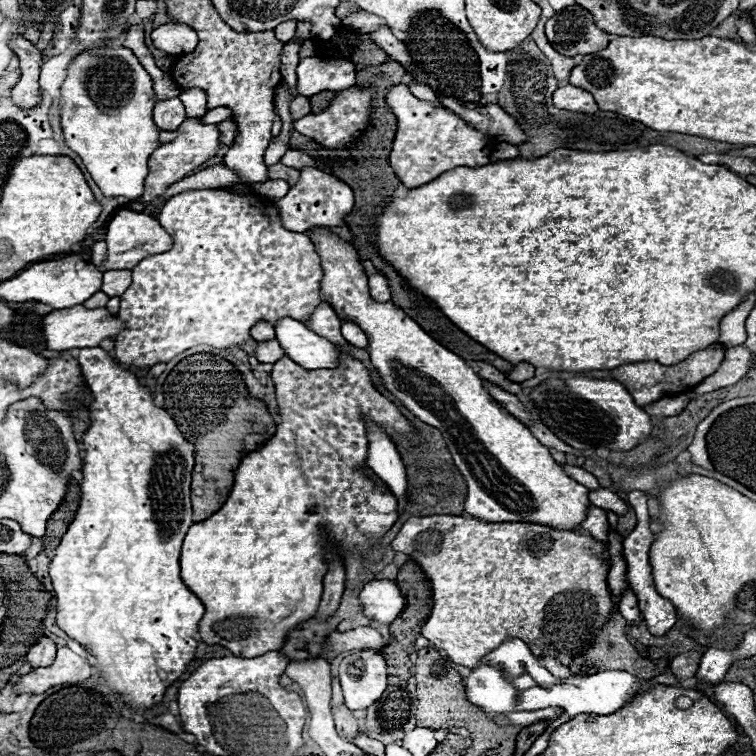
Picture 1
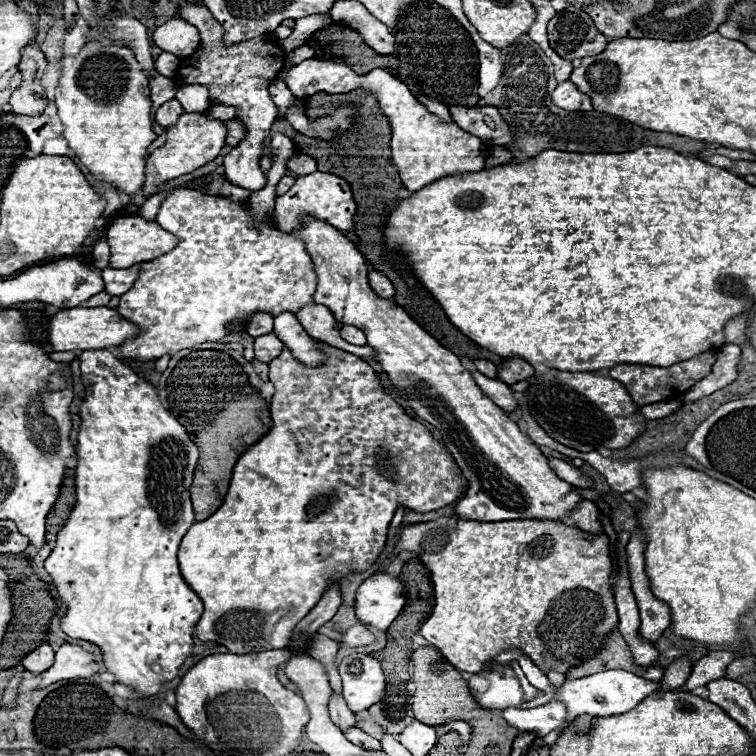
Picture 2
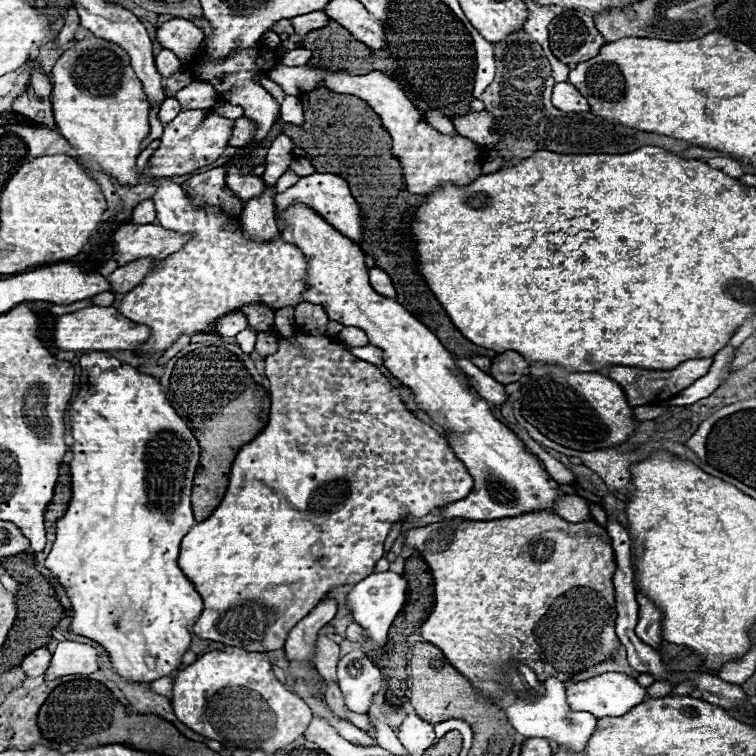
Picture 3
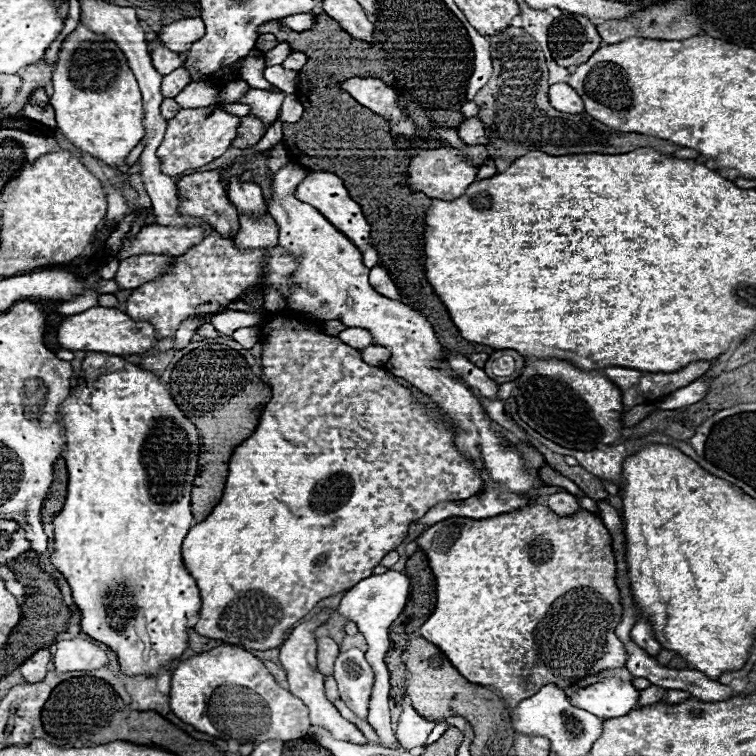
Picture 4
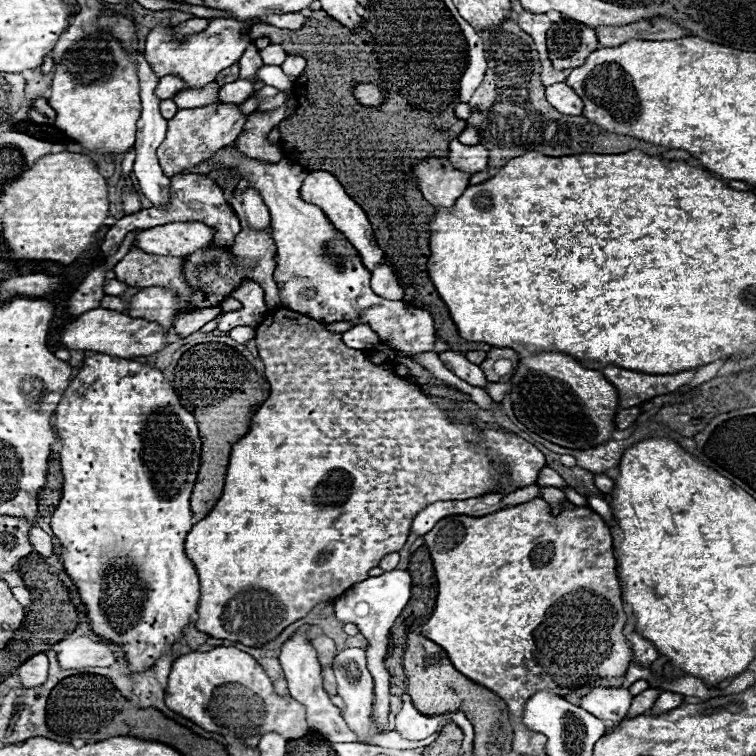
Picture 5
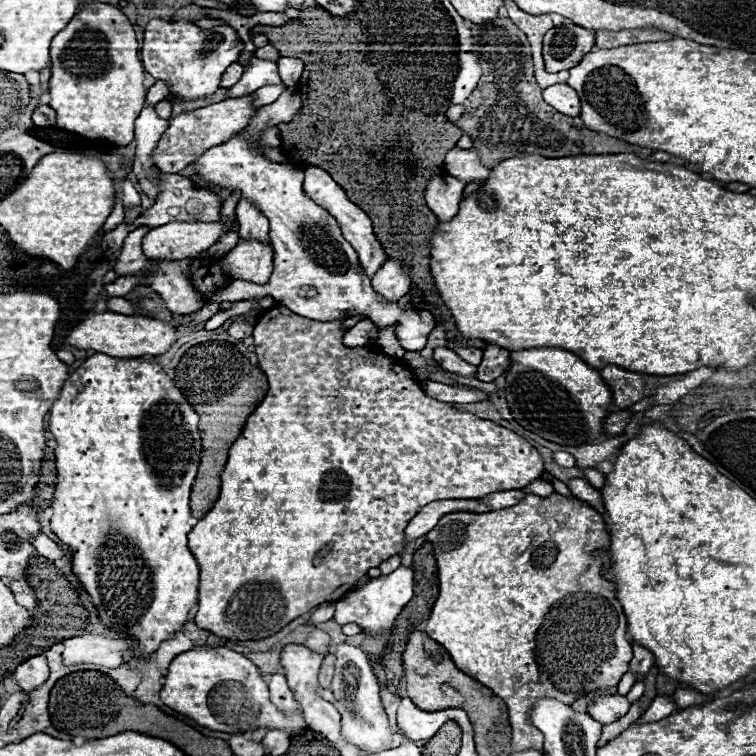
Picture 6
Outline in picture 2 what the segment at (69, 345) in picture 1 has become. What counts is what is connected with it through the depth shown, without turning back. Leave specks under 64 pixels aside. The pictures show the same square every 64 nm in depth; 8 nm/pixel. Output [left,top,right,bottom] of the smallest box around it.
[48,306,138,352]

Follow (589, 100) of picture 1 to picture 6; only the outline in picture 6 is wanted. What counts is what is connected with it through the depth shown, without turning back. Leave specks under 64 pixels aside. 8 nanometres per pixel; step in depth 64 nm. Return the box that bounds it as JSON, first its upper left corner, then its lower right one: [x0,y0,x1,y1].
[544,84,580,116]

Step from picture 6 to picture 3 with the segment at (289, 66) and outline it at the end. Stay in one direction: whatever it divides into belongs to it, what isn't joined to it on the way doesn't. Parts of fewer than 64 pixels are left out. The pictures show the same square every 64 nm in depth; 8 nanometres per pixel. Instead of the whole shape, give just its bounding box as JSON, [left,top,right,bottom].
[282,48,312,66]

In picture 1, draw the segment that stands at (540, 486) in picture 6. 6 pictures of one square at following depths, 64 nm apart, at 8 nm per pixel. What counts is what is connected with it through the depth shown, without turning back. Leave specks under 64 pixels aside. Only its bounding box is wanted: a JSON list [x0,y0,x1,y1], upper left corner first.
[582,506,608,546]

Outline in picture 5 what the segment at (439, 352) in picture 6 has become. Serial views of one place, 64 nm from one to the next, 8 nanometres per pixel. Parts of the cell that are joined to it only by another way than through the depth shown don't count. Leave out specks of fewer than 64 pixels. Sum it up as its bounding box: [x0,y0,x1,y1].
[440,350,490,390]

